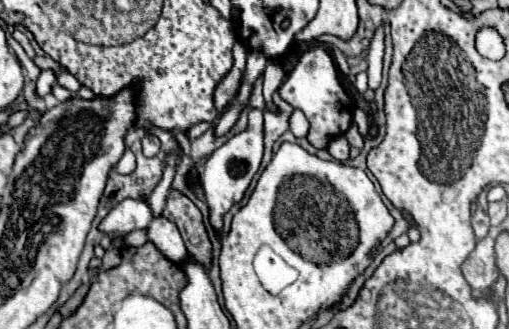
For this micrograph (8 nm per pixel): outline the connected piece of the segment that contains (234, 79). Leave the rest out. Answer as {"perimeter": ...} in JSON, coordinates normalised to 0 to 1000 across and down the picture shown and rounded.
{"perimeter":[[[458,158],[458,170],[462,170],[462,195],[458,195],[458,207],[442,225],[442,237],[426,255],[426,267],[422,267],[422,286],[418,286],[418,310],[422,310],[422,334],[426,340],[434,340],[458,298],[462,298],[462,286],[466,286],[466,267],[470,267],[470,255],[473,255],[473,231],[477,231],[477,219],[470,219],[470,195],[466,195],[466,164]]]}

